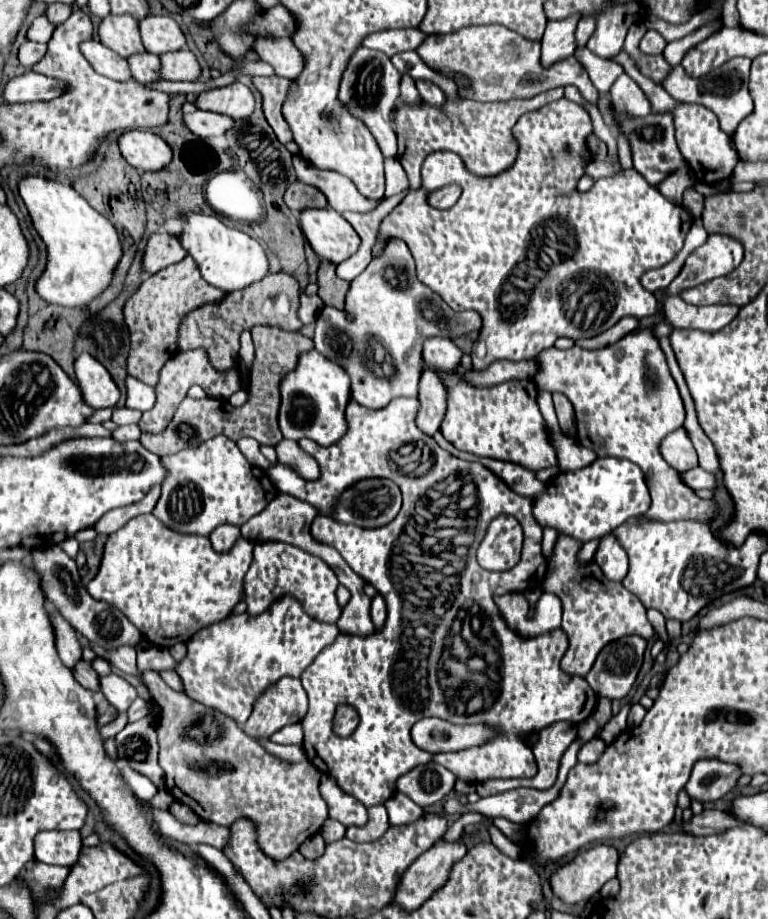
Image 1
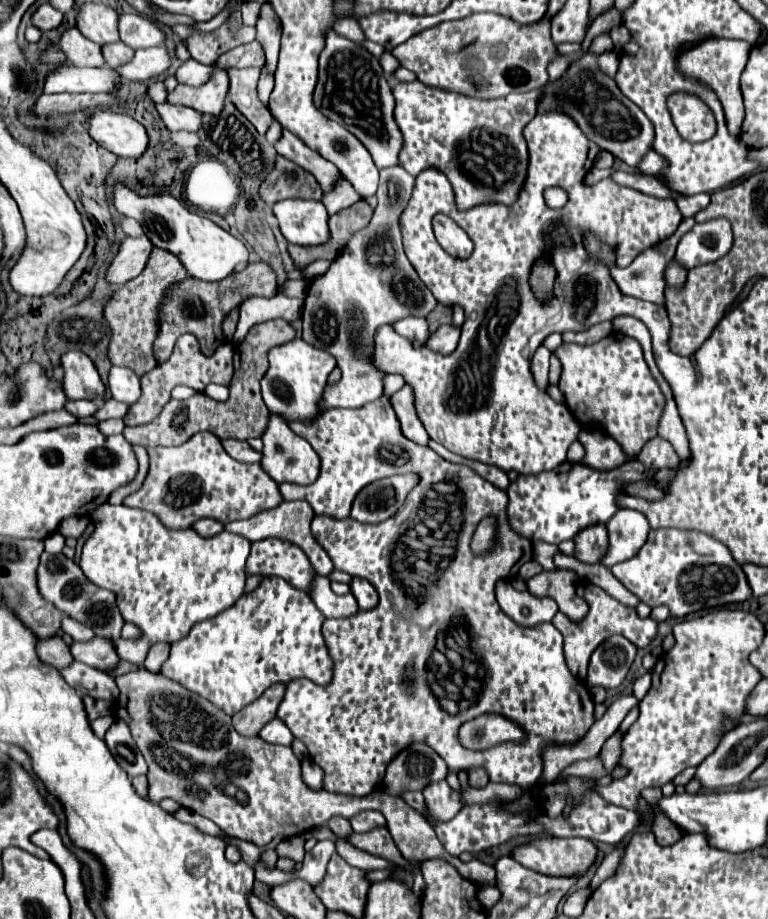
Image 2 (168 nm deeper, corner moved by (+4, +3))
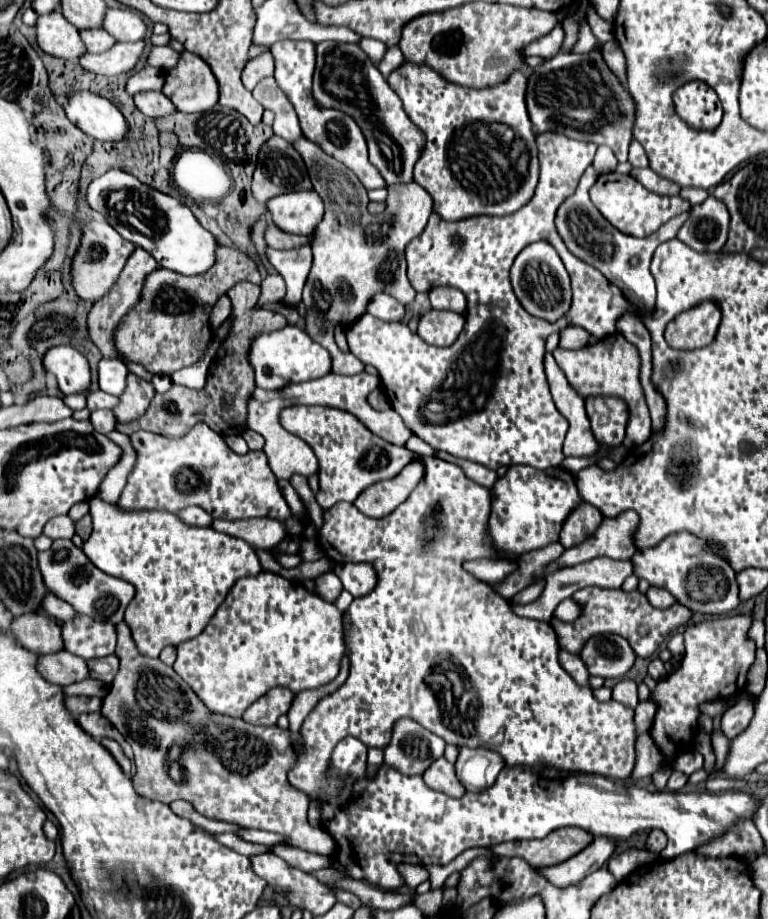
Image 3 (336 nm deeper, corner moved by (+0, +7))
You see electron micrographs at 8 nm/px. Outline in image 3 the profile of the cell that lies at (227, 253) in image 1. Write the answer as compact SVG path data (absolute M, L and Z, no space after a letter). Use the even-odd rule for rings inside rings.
M110 169L92 179L86 191L86 201L100 215L104 215L106 207L108 223L122 235L122 239L148 251L156 259L158 267L176 271L180 275L200 275L214 265L214 253L218 247L214 235L196 221L184 203L140 183L130 173Z

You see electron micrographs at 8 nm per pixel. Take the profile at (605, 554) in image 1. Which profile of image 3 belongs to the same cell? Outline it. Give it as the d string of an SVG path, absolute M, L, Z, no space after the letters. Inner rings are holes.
M582 501L566 517L566 523L562 525L562 531L560 531L560 543L566 549L582 543L586 537L590 537L590 533L594 533L594 529L600 525L602 519L604 517L596 511L596 507Z

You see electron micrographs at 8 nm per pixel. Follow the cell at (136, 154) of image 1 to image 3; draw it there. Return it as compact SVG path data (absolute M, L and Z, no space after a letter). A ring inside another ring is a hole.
M70 91L68 101L62 105L66 117L70 123L74 123L78 129L82 129L86 135L98 139L98 141L120 141L126 135L126 119L118 111L116 105L112 105L108 99L94 95L90 91Z

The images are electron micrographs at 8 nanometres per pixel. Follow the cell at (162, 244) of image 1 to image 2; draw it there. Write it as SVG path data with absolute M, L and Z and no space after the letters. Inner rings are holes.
M128 237L122 241L120 253L114 257L106 279L112 285L120 285L124 281L130 281L142 273L146 267L146 261L150 259L150 253L154 249L154 243L148 237Z

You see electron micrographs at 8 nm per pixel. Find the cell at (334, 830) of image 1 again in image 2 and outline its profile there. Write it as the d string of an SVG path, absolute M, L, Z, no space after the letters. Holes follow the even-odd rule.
M318 841L314 845L314 849L310 853L306 853L302 867L298 871L298 877L302 877L304 881L308 881L310 885L316 885L324 873L326 873L326 865L330 861L330 855L334 853L334 843L332 841Z

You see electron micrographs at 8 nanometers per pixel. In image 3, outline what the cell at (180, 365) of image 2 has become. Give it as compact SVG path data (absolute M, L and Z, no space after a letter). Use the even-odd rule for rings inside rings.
M128 373L126 377L126 389L118 397L118 405L112 409L116 421L126 423L136 419L140 413L146 413L150 399L154 397L154 387L150 381L138 379L134 373Z

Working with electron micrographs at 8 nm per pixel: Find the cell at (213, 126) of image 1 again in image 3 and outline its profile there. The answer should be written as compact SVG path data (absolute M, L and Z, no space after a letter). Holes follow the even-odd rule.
M140 91L134 95L134 103L148 117L164 117L174 111L172 101L168 101L160 91Z

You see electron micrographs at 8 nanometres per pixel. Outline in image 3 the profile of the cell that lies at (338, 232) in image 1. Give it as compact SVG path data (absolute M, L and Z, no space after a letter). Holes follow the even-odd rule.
M292 191L266 203L272 221L286 233L310 235L322 219L324 203L316 191Z

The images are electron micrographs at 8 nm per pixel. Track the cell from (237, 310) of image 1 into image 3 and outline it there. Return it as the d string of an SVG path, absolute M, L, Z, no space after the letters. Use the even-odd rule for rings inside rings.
M218 247L216 263L202 275L186 277L168 269L156 269L146 275L138 303L126 313L114 329L114 347L122 361L142 365L148 373L170 375L200 359L210 341L208 315L220 295L238 281L260 283L260 273L248 255L234 247Z

